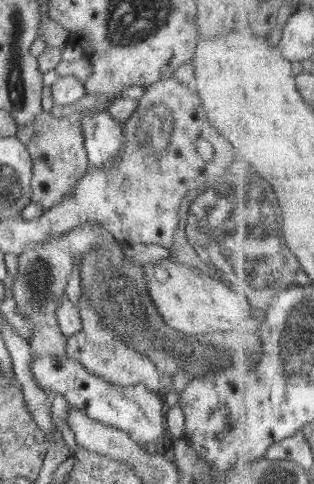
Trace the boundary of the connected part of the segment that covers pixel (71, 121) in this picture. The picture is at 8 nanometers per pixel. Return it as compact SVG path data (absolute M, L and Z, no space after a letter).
M94 95L98 100L95 108L83 112L74 112L64 118L54 118L49 112L44 111L38 115L31 124L17 127L16 136L20 142L24 143L32 159L31 177L31 201L42 205L44 210L57 205L60 201L69 197L69 194L78 186L78 182L86 176L88 172L89 160L84 146L84 135L81 129L81 118L86 114L97 115L107 110L122 95L106 97L104 95Z

